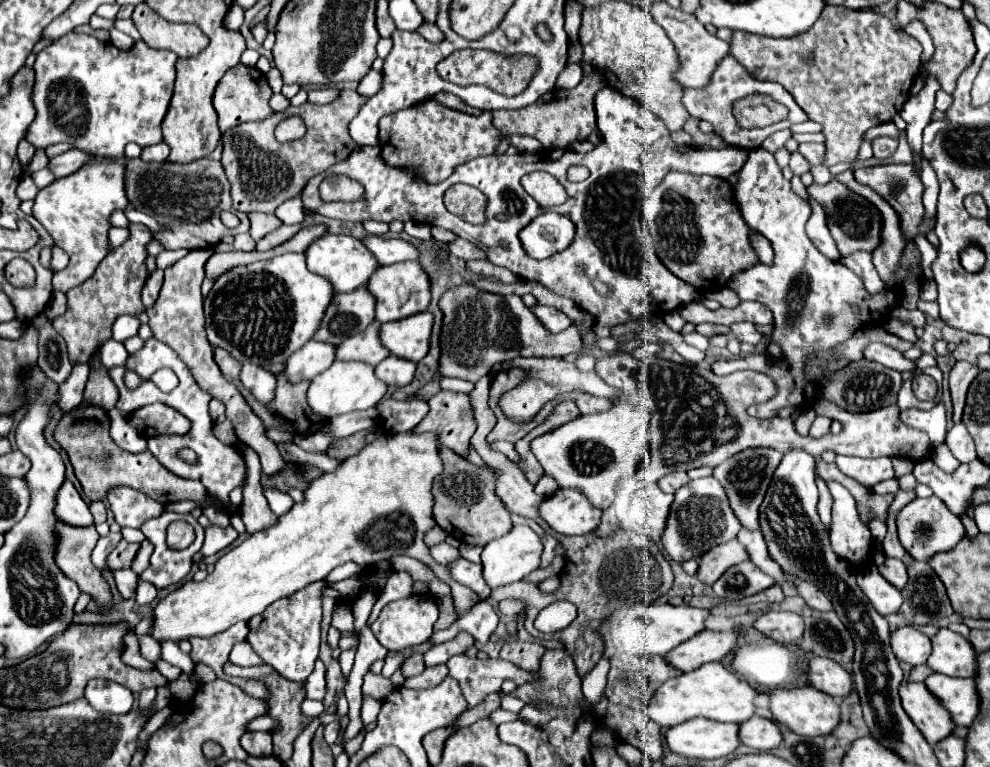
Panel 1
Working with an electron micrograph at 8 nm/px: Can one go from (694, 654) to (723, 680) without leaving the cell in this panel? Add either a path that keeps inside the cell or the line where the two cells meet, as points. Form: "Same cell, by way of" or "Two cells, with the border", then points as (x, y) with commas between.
Two cells, with the border (681, 673), (697, 670), (702, 664), (707, 664), (708, 662), (716, 662)

